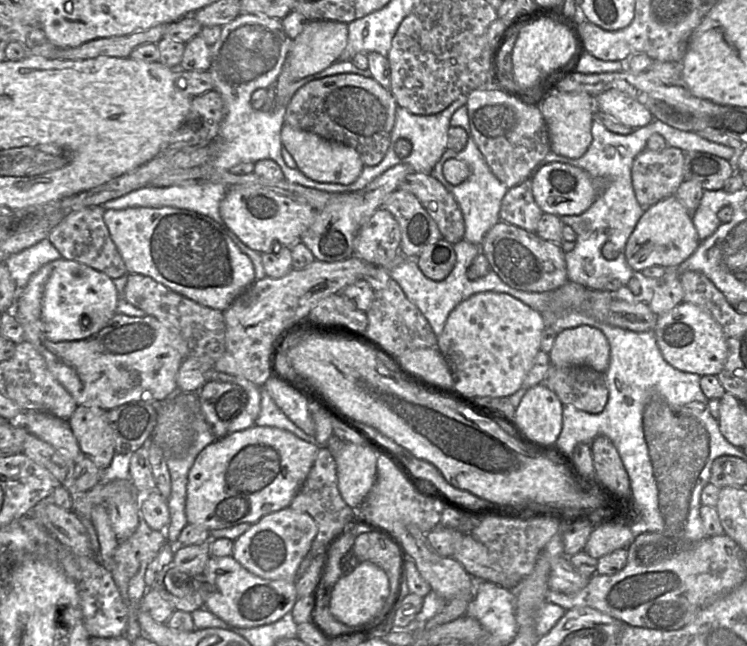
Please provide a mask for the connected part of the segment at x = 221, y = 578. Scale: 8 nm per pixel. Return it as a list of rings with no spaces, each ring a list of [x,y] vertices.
[[[210,556],[203,575],[214,586],[214,592],[208,594],[204,608],[235,627],[252,628],[276,622],[291,612],[298,599],[294,581],[268,580],[256,576],[232,556]]]

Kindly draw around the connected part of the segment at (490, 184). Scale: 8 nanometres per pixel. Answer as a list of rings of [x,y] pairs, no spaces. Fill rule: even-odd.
[[[466,105],[460,107],[453,114],[450,120],[451,127],[461,127],[467,133],[467,144],[462,151],[455,152],[447,149],[440,160],[434,166],[430,175],[441,182],[444,187],[453,194],[461,209],[464,224],[465,234],[464,239],[472,244],[481,246],[481,242],[486,233],[500,221],[500,206],[503,197],[508,191],[508,188],[501,183],[498,178],[492,173],[486,160],[478,149],[469,125],[468,108]],[[449,159],[457,159],[465,162],[471,168],[470,176],[458,185],[450,184],[443,175],[443,165]]]

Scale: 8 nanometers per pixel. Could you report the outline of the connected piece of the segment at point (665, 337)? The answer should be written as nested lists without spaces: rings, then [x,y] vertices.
[[[682,302],[657,316],[653,332],[664,359],[671,366],[700,376],[717,376],[721,372],[728,356],[728,345],[721,326],[710,314],[692,303]]]

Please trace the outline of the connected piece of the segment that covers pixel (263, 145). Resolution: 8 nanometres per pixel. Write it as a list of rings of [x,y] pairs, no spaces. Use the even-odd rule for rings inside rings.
[[[240,13],[233,21],[221,28],[218,40],[211,45],[211,65],[207,70],[213,80],[214,90],[222,97],[225,105],[225,117],[215,142],[215,156],[206,164],[199,166],[206,169],[227,170],[239,163],[256,163],[262,159],[275,161],[287,181],[330,193],[350,193],[347,185],[322,183],[311,180],[299,169],[290,168],[282,157],[281,129],[285,123],[286,108],[291,101],[295,86],[291,84],[285,97],[285,105],[277,109],[264,111],[255,109],[251,96],[259,88],[273,86],[282,70],[293,40],[290,39],[278,18],[264,13]]]

